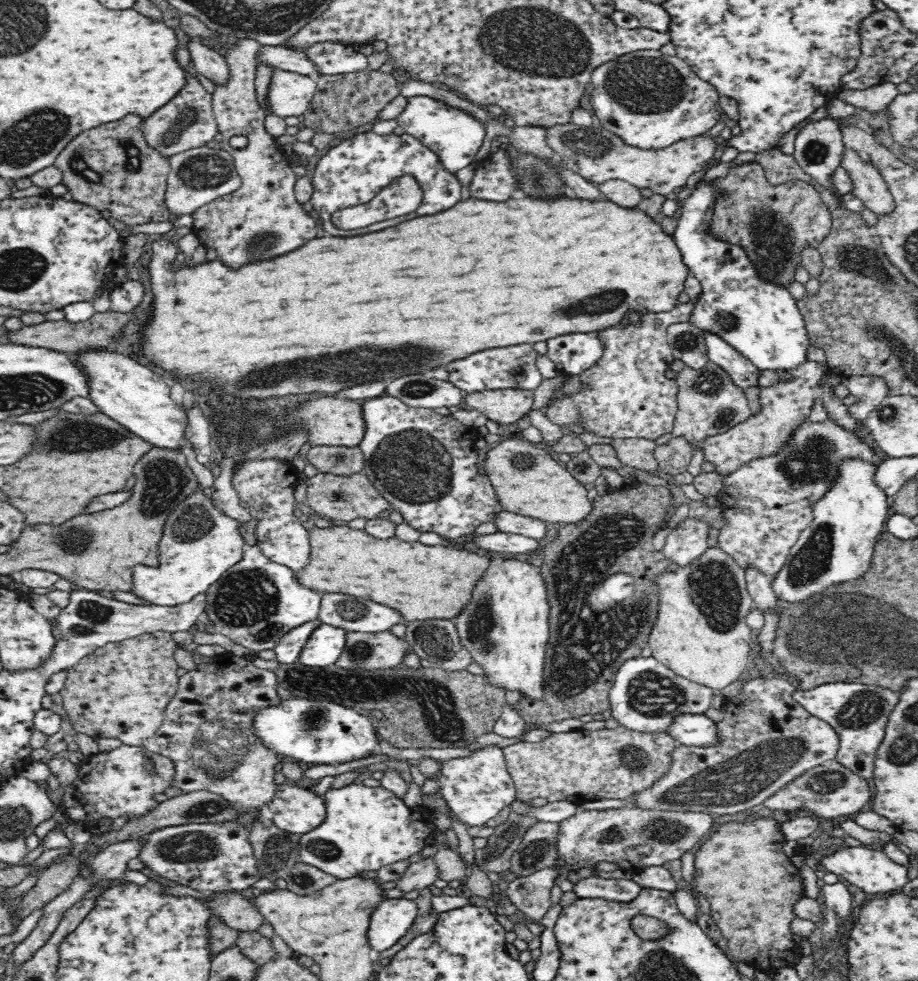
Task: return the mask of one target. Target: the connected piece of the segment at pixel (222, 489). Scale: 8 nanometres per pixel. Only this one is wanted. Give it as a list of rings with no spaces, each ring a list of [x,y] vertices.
[[[224,459],[220,463],[221,473],[214,480],[214,490],[206,495],[211,500],[214,508],[221,510],[224,516],[243,523],[250,520],[254,515],[249,508],[242,507],[242,501],[233,486],[232,478],[234,475],[232,468],[234,468],[235,464],[232,459]]]

